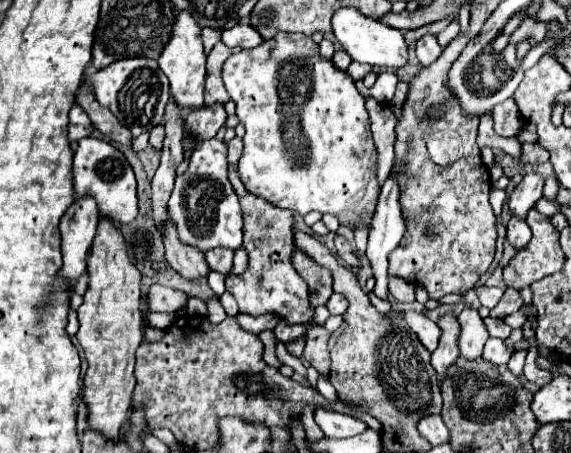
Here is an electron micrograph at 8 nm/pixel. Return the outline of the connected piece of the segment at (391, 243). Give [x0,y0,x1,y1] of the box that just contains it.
[367,177,405,299]

